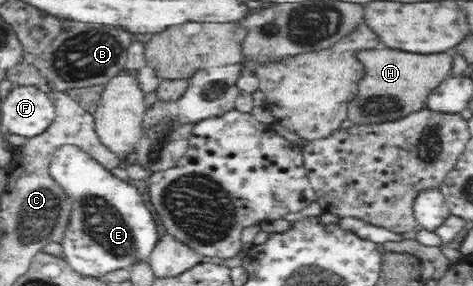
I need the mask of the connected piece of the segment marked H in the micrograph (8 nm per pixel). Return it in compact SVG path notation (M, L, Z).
M369 50L359 54L365 64L365 78L359 82L359 94L348 106L349 120L356 124L393 121L417 110L425 109L431 90L449 78L451 56L447 54L405 54L399 50Z

